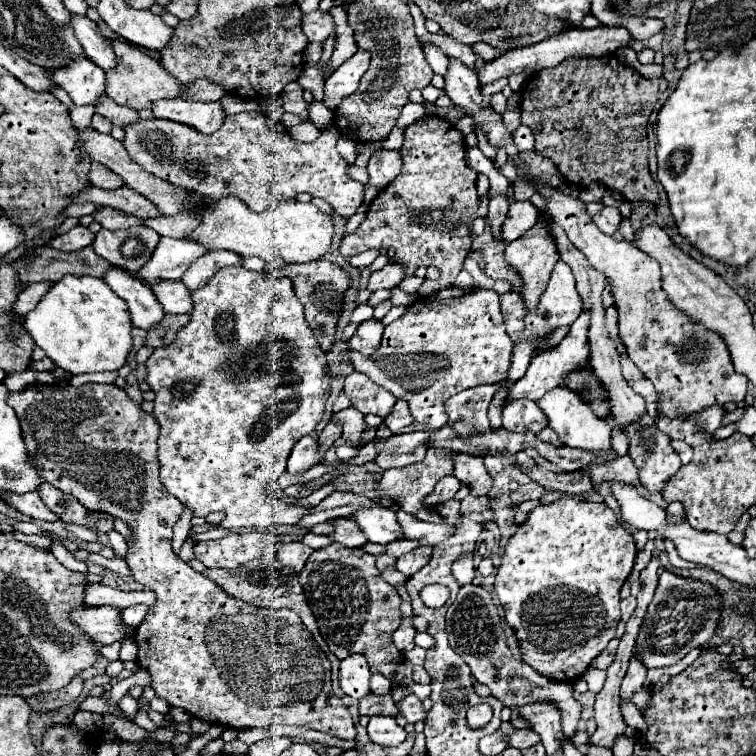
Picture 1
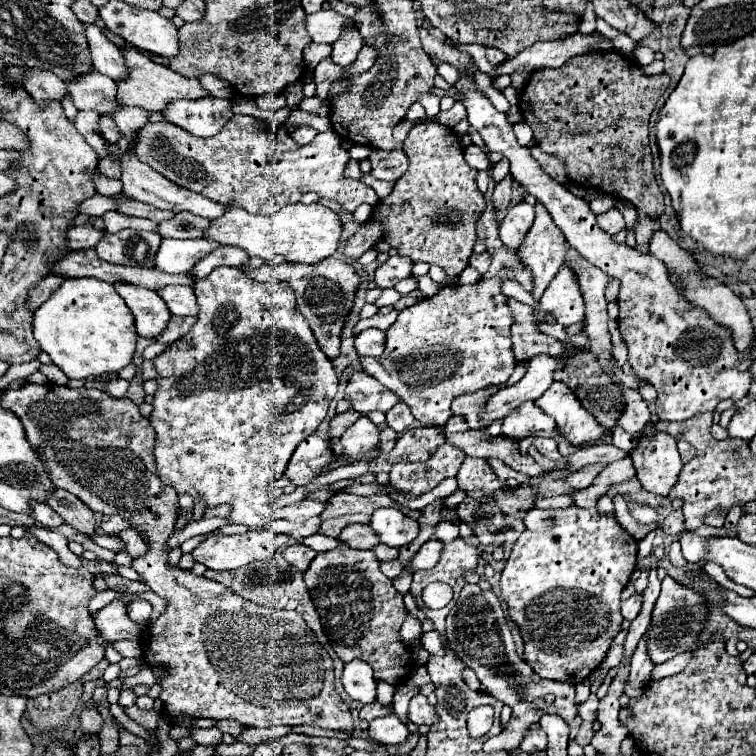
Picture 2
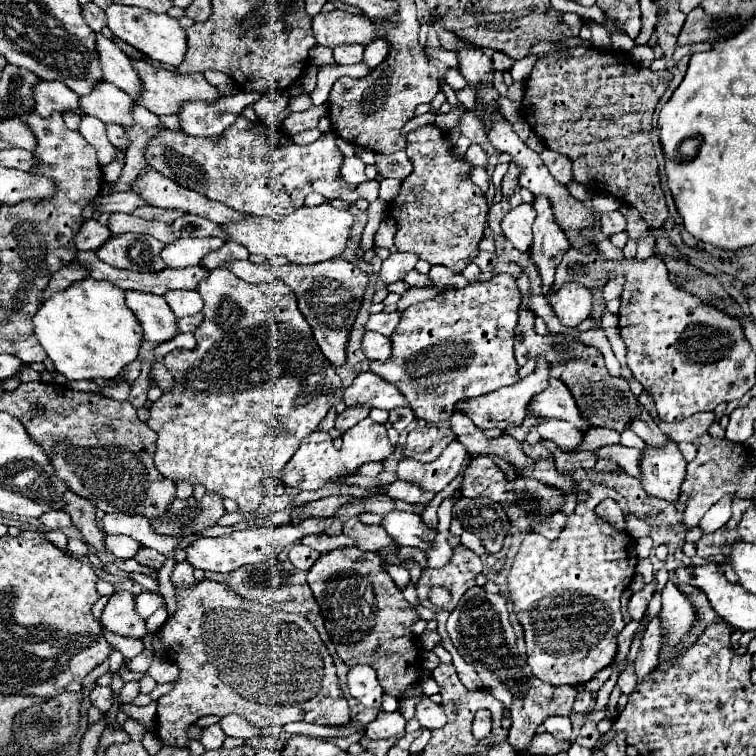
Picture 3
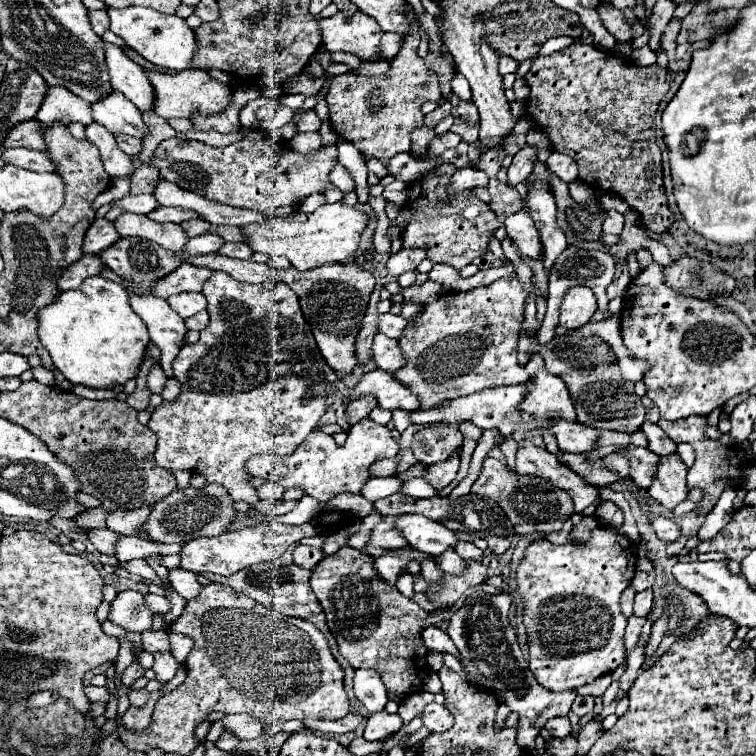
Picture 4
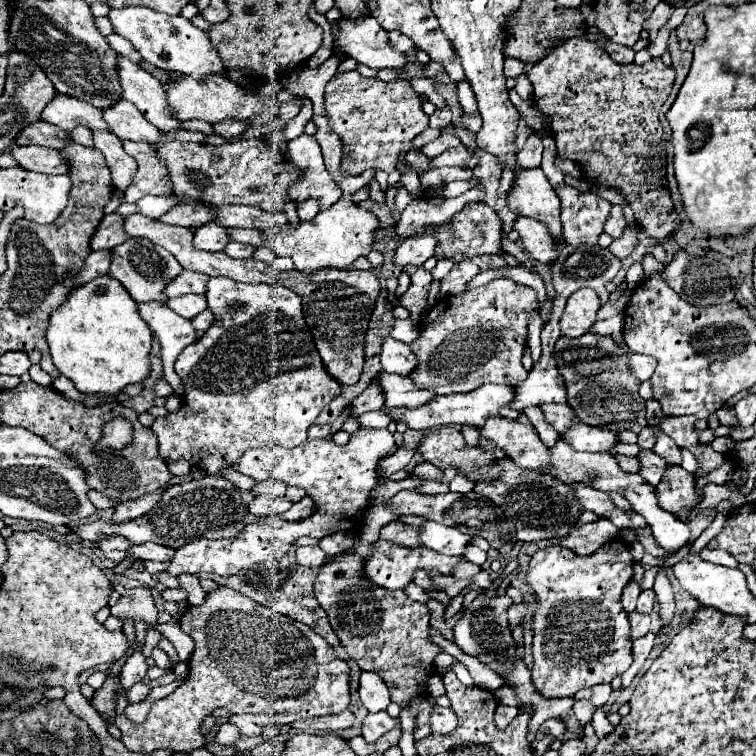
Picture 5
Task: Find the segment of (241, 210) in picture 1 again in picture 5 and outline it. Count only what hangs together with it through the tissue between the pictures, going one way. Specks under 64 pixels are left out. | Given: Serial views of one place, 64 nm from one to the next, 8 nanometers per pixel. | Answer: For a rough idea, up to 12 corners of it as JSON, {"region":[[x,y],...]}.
{"region":[[344,192],[314,222],[278,228],[268,246],[296,270],[348,268],[380,222]]}

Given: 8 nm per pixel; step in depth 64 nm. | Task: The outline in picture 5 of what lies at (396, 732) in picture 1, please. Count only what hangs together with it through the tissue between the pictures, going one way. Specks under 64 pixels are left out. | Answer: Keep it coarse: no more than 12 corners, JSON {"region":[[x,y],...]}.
{"region":[[388,712],[368,714],[362,724],[366,742],[382,734],[400,724]]}

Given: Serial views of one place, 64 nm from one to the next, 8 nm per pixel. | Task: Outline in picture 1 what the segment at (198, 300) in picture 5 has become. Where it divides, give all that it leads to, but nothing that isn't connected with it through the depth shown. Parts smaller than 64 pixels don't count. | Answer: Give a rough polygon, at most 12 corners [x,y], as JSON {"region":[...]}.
{"region":[[180,280],[152,286],[166,314],[190,314],[192,296]]}

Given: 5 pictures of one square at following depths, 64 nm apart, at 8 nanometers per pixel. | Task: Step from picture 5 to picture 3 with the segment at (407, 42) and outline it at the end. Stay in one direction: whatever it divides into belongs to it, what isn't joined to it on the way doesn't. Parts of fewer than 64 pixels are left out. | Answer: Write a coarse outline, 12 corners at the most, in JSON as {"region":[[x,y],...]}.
{"region":[[386,38],[374,40],[364,50],[364,62],[372,68],[390,54]]}

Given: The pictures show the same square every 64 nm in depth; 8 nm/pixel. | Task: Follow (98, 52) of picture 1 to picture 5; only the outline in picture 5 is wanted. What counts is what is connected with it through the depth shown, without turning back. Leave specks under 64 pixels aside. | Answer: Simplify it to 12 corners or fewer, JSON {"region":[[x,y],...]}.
{"region":[[118,56],[124,98],[160,132],[182,130],[162,84]]}

